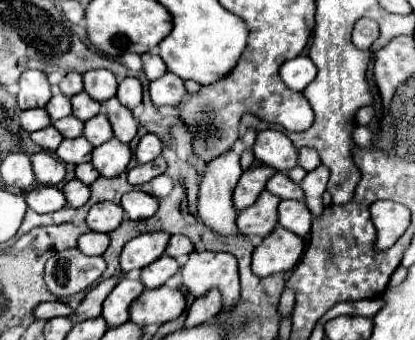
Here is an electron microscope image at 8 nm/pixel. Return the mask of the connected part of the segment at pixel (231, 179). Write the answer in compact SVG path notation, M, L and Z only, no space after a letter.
M229 149L221 157L215 157L213 161L207 163L207 169L205 169L201 185L199 185L199 215L205 225L209 225L213 231L217 231L221 235L237 233L237 227L235 227L237 213L233 209L231 195L233 195L233 187L237 185L241 173L243 173L243 169L239 165L239 155L233 149Z

